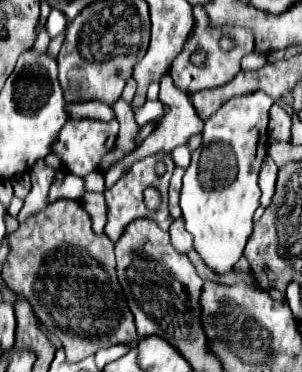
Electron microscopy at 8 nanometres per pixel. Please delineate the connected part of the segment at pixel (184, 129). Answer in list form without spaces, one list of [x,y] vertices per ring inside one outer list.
[[[166,74],[162,80],[160,80],[160,100],[164,102],[164,104],[168,104],[170,106],[170,112],[160,120],[160,124],[158,124],[158,128],[136,148],[136,150],[132,150],[132,152],[128,152],[126,156],[122,156],[118,162],[114,162],[108,170],[106,170],[106,186],[110,188],[134,162],[138,162],[138,160],[142,160],[142,158],[146,158],[148,154],[154,154],[154,152],[170,152],[172,148],[176,148],[176,146],[182,146],[182,144],[186,144],[186,140],[192,136],[192,134],[200,134],[200,130],[202,130],[202,126],[204,126],[204,122],[200,120],[200,116],[196,114],[196,110],[194,110],[194,106],[192,106],[192,102],[190,102],[190,98],[188,98],[188,94],[184,94],[184,92],[180,92],[176,86],[174,86],[174,82],[172,82],[172,78]]]

